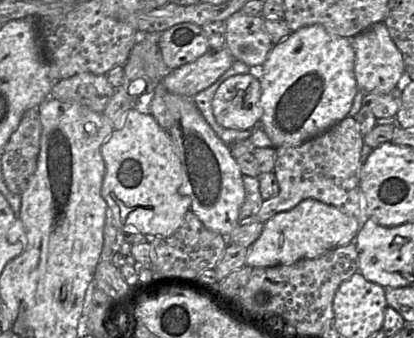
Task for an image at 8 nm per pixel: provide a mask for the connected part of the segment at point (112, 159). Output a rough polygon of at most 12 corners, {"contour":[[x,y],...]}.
{"contour":[[133,108],[102,144],[114,225],[172,235],[190,210],[168,132]]}

